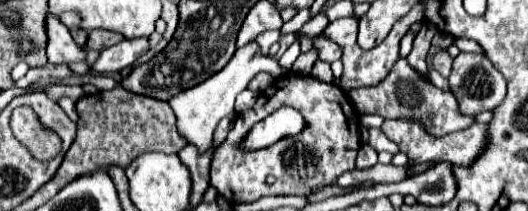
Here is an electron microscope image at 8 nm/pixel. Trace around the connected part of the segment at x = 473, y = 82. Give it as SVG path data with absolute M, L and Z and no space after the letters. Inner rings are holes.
M460 53L454 59L452 73L448 77L448 85L450 85L450 93L454 93L454 97L458 99L458 109L462 111L462 115L490 111L506 95L506 81L502 79L498 71L494 71L494 65L482 53Z

